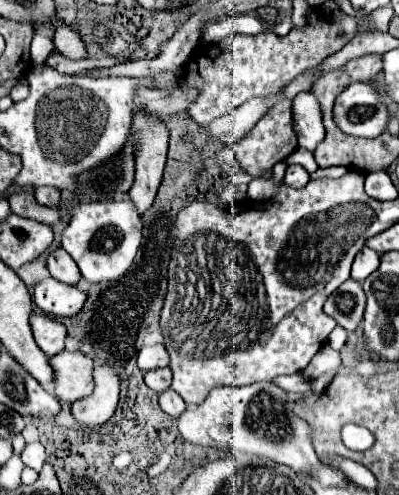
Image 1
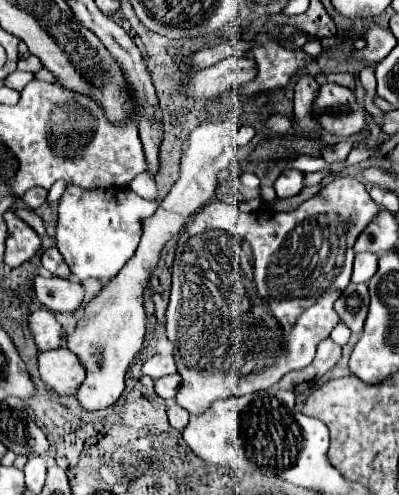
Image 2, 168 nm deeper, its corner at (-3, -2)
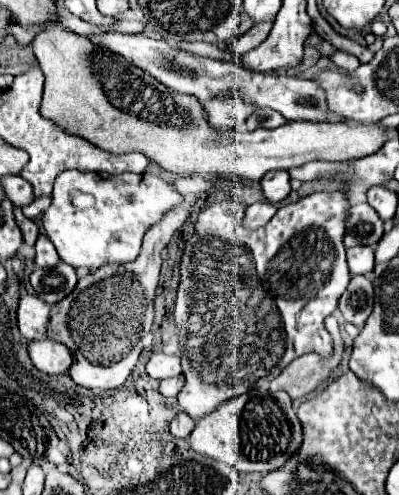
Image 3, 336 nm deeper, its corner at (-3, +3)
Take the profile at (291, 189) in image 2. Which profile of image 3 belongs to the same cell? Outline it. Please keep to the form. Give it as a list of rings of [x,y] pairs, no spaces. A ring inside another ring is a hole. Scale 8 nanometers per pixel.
[[[274,170],[272,174],[266,174],[262,180],[262,192],[270,202],[282,202],[290,194],[290,174],[286,170]]]

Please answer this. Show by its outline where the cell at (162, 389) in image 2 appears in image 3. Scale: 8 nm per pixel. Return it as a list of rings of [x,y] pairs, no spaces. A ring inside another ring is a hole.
[[[174,376],[160,380],[160,394],[164,396],[178,396],[178,390],[184,386],[184,376]]]

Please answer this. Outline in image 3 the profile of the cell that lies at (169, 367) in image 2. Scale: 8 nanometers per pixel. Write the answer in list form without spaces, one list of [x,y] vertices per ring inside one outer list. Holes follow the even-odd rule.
[[[152,354],[152,358],[146,364],[146,374],[156,378],[156,380],[172,378],[172,376],[178,376],[180,372],[182,372],[182,368],[180,368],[180,358],[178,356]]]

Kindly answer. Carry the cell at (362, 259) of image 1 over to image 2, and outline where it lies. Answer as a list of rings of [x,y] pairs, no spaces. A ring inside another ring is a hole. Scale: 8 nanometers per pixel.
[[[356,253],[352,283],[368,283],[378,269],[378,255],[372,253]]]

